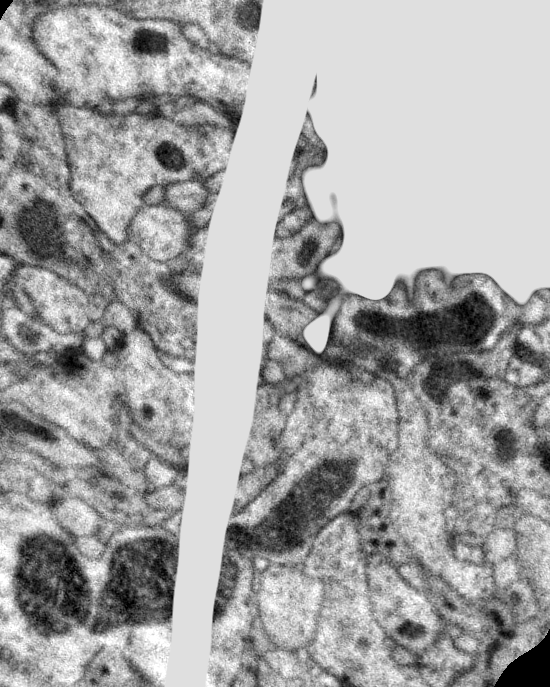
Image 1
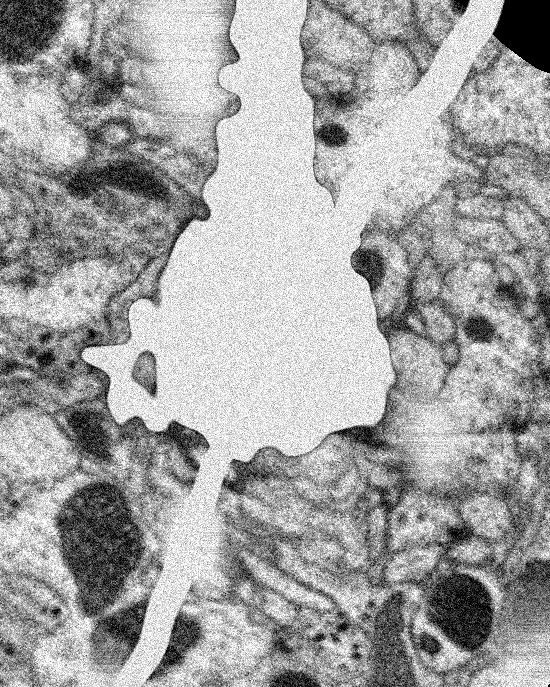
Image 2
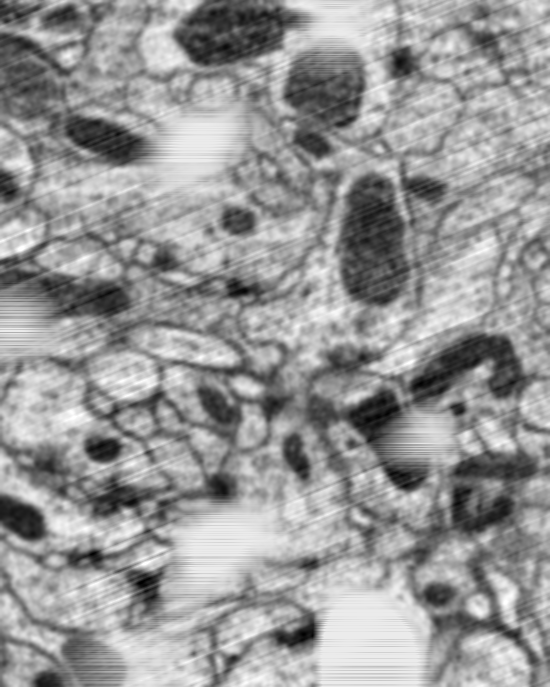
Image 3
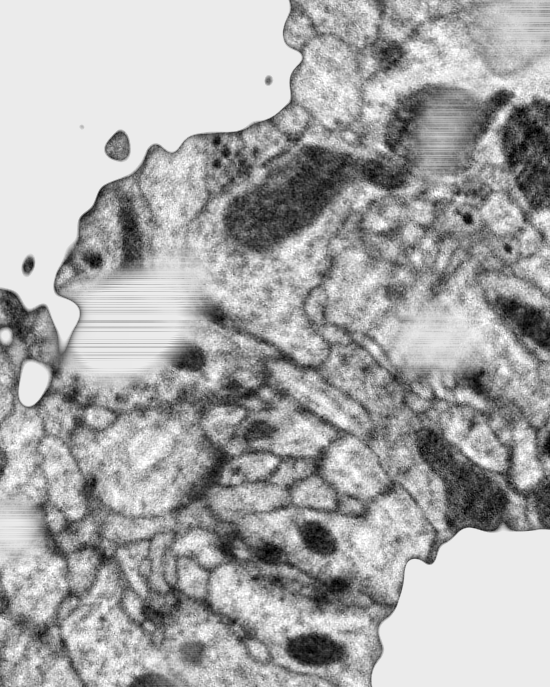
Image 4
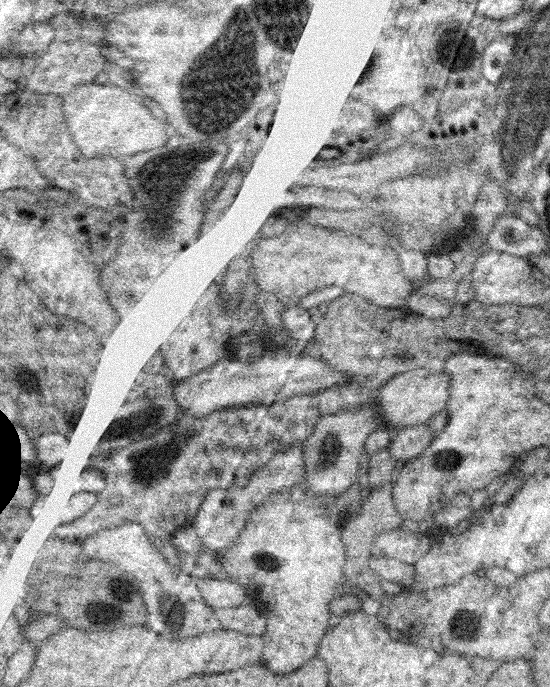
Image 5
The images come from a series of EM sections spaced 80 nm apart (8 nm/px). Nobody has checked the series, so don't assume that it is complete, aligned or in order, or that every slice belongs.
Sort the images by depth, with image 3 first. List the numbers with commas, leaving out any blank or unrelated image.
3, 4, 1, 5, 2

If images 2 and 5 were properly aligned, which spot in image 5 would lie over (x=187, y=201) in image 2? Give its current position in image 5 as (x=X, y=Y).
(x=159, y=431)

